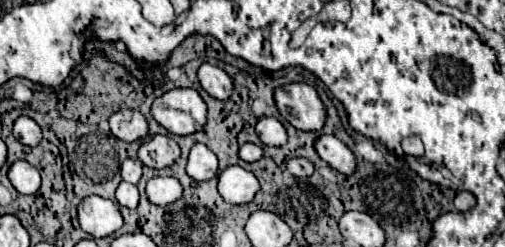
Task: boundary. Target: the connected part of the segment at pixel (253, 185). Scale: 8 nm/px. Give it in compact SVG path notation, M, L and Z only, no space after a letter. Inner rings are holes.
M240 165L226 167L218 173L218 193L226 203L250 203L260 191L260 183L254 173L246 171Z

